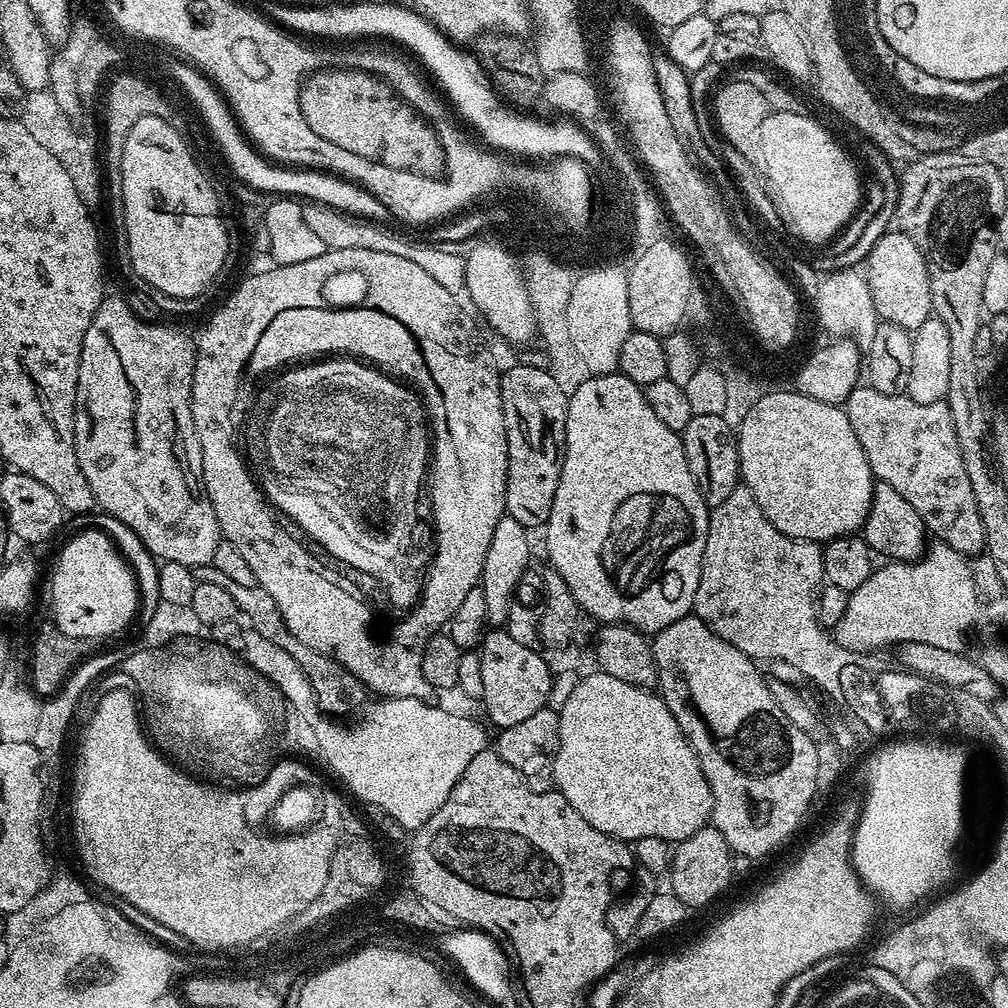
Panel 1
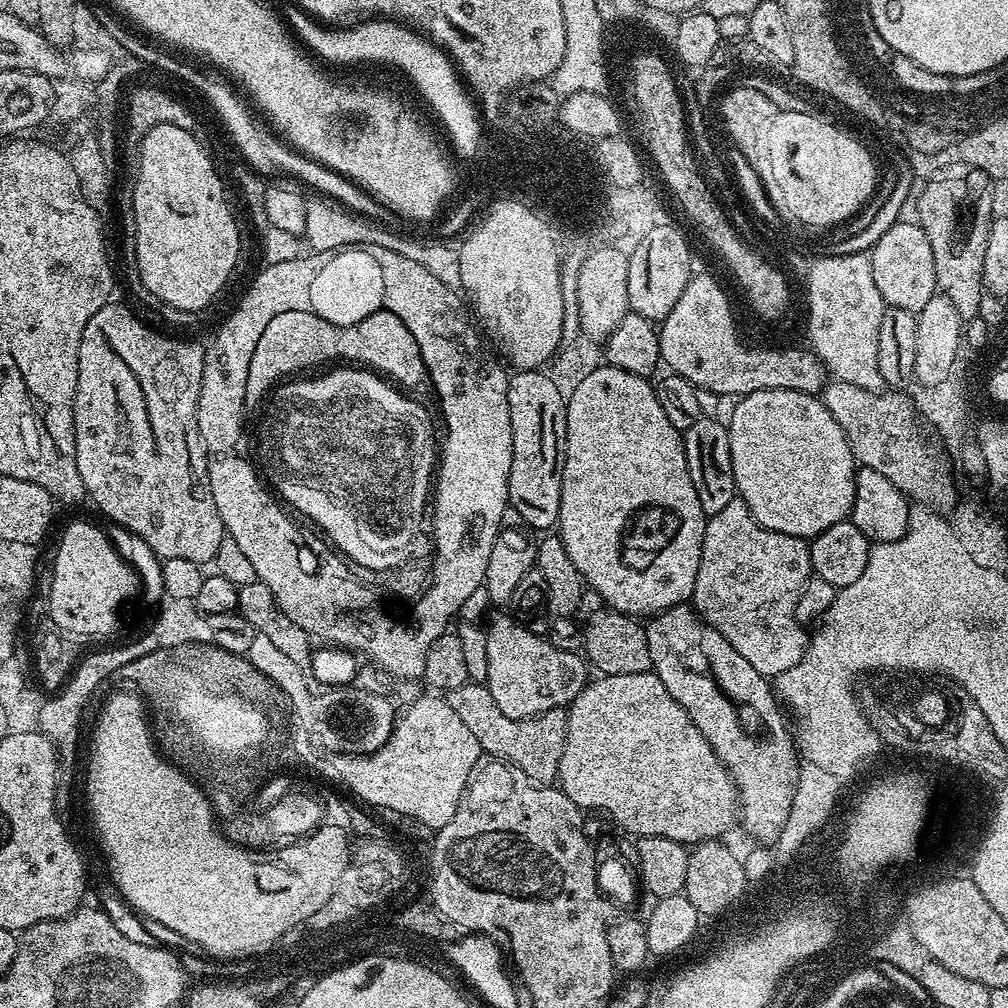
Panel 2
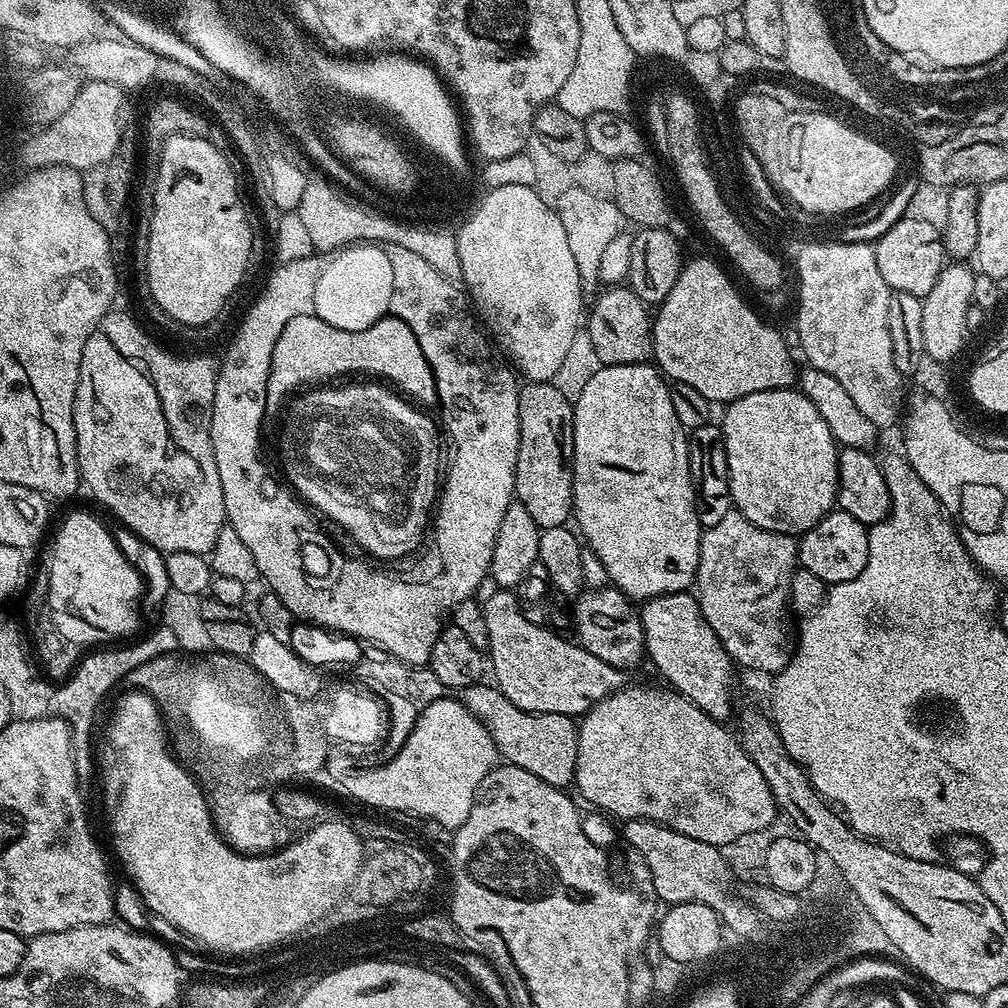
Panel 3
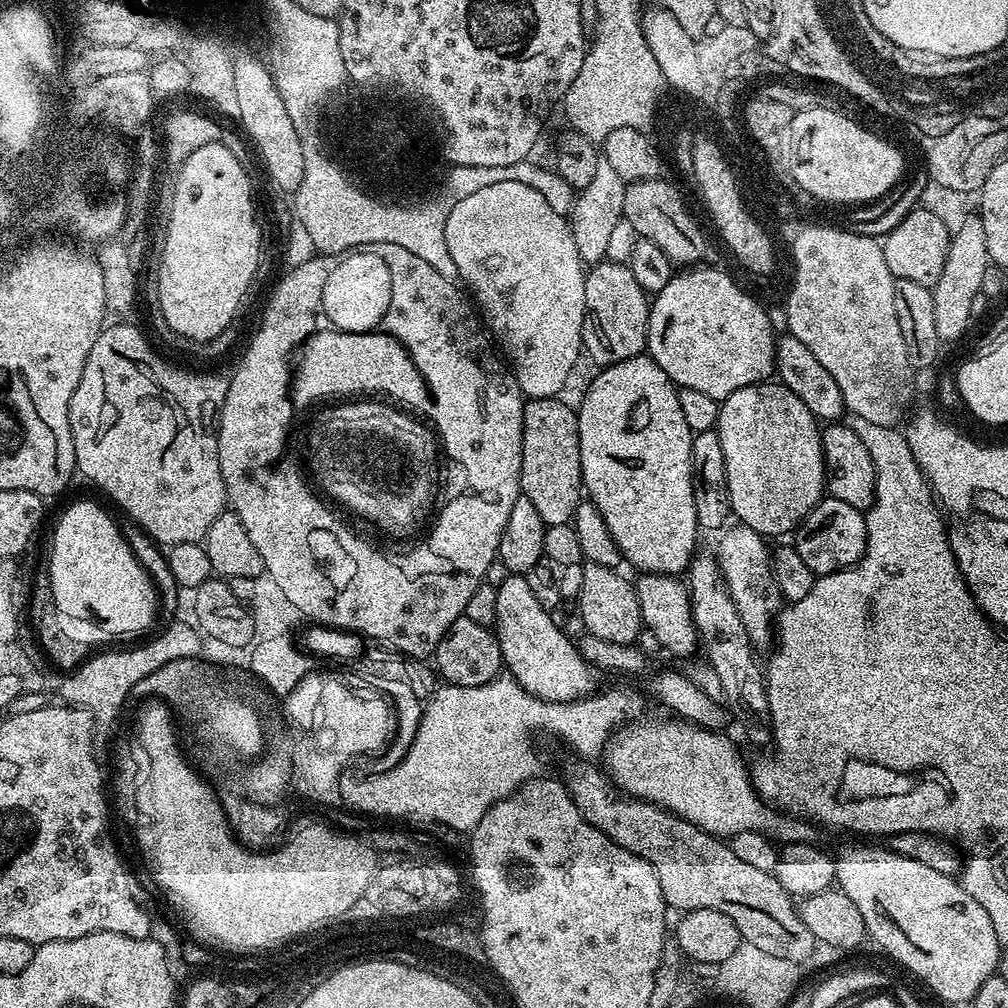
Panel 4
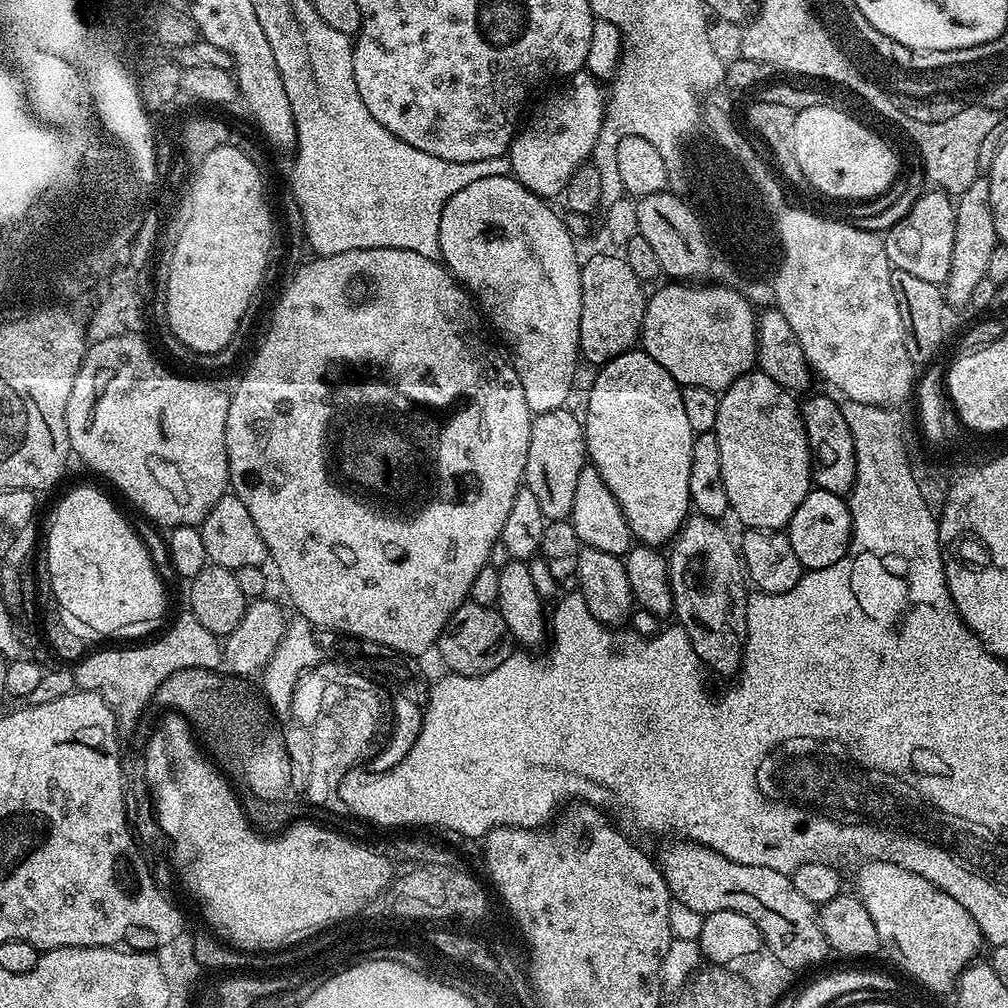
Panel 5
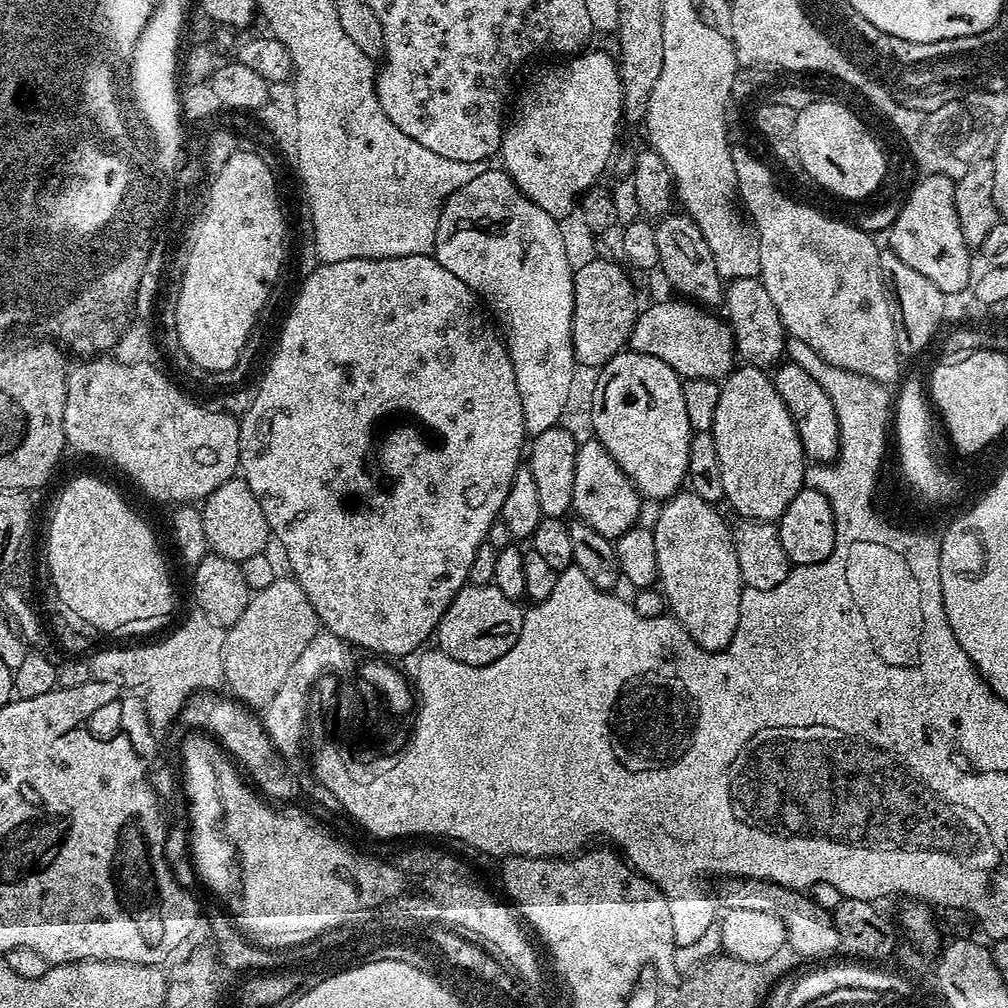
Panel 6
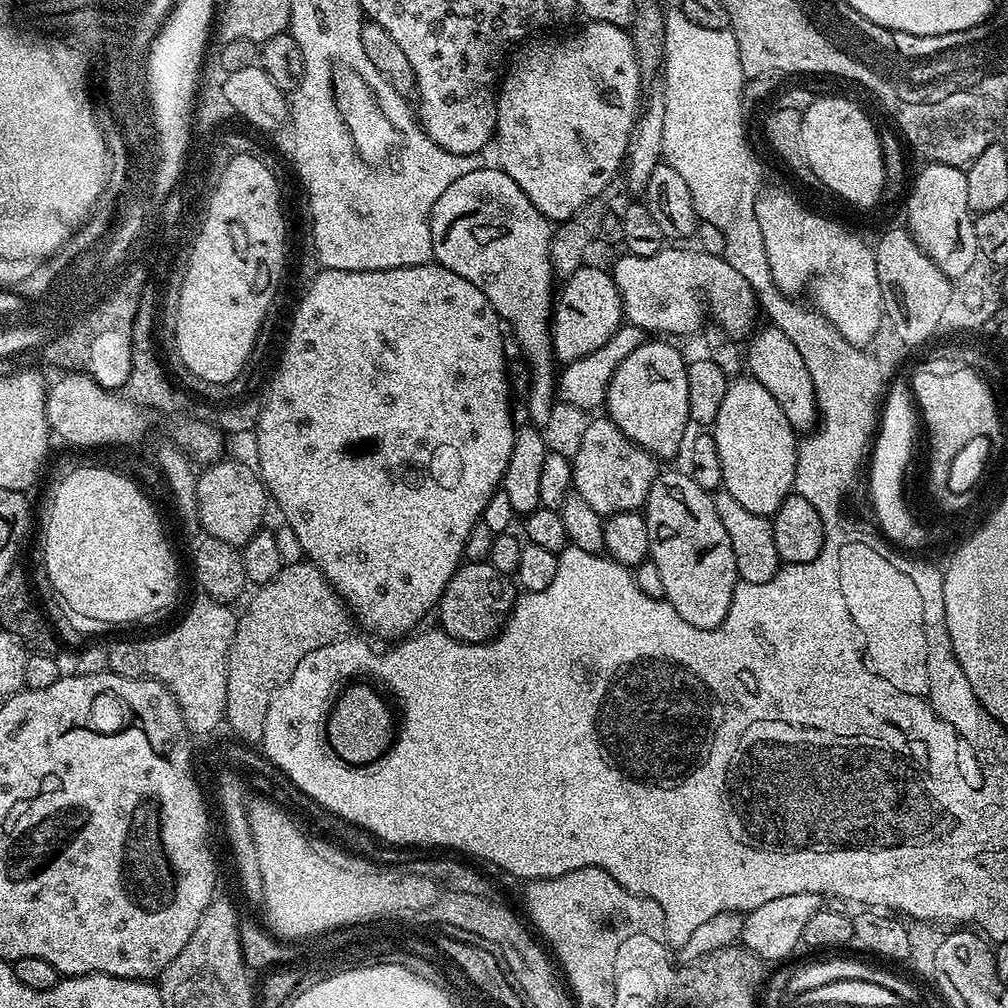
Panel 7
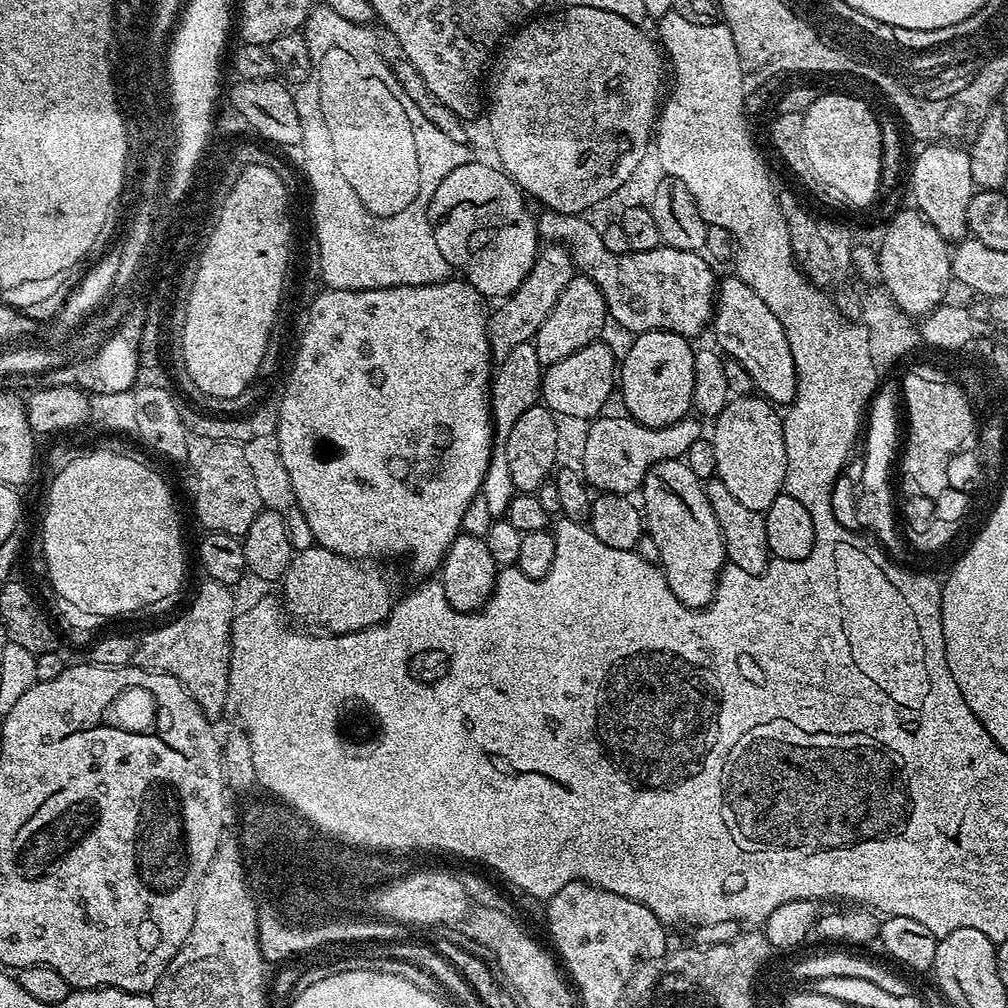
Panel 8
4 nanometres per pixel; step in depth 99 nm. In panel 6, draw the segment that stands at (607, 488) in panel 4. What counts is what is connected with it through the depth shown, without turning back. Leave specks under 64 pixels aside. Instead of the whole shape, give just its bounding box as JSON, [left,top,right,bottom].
[594,350,692,502]

